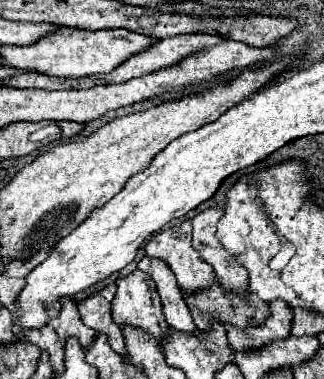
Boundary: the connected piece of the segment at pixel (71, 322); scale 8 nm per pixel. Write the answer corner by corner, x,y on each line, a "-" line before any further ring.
63,299
61,301
61,309
59,309
59,315
53,317
51,321
47,321
59,335
61,341
67,341
67,337
77,337
79,343
87,349
91,343
93,343
93,337
95,337
95,331
89,329
87,325
83,325
81,317
79,317
79,311
77,311
77,305
75,301
67,301

